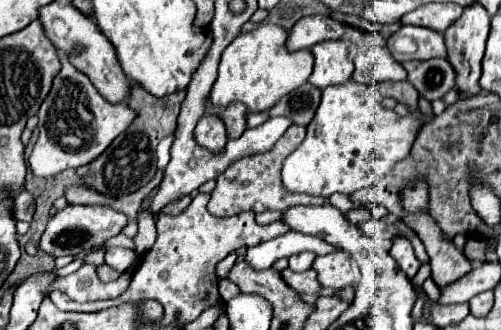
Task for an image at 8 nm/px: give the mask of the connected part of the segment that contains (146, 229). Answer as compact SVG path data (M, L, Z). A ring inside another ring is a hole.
M140 213L138 215L138 235L134 237L136 241L136 253L144 255L156 239L156 227L154 227L154 217L150 213Z

